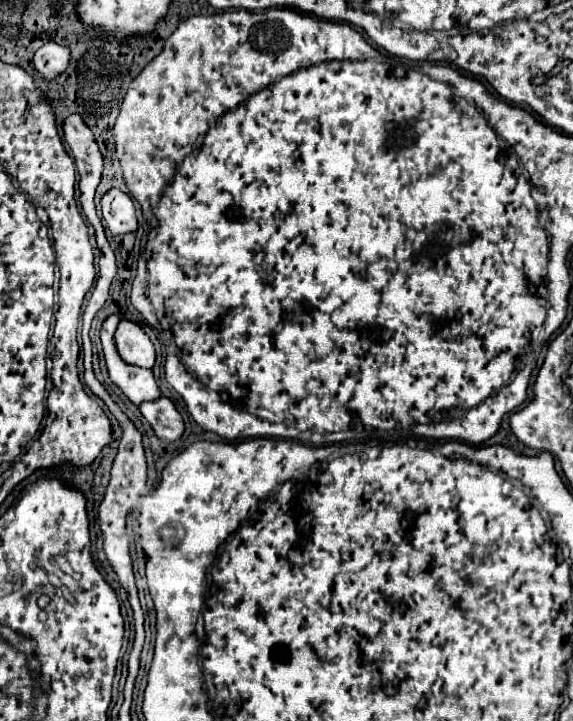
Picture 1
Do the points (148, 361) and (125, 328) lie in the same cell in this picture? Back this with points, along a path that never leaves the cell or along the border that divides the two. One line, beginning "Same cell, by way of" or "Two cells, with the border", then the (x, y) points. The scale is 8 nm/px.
Same cell, by way of (141, 342)

